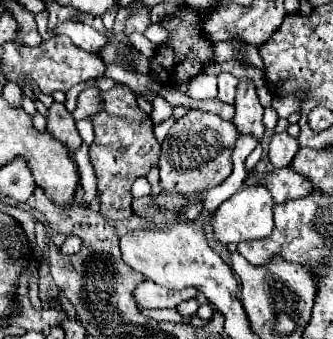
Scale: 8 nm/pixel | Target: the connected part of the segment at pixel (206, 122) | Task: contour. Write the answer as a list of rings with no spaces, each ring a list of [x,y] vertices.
[[[191,109],[171,127],[165,143],[161,145],[161,179],[159,185],[165,191],[177,189],[179,193],[207,193],[221,185],[233,171],[233,145],[239,133],[231,121],[223,121],[215,113]]]

